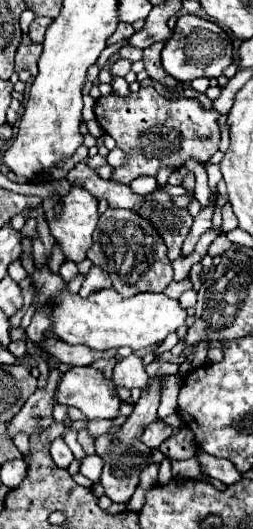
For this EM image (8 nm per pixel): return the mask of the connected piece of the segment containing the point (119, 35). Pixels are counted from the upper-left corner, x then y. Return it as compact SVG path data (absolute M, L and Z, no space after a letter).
M119 23L119 25L117 25L117 31L109 37L109 45L117 43L117 41L123 41L123 39L129 39L133 33L135 33L135 31L133 31L133 27L131 27L129 23Z

